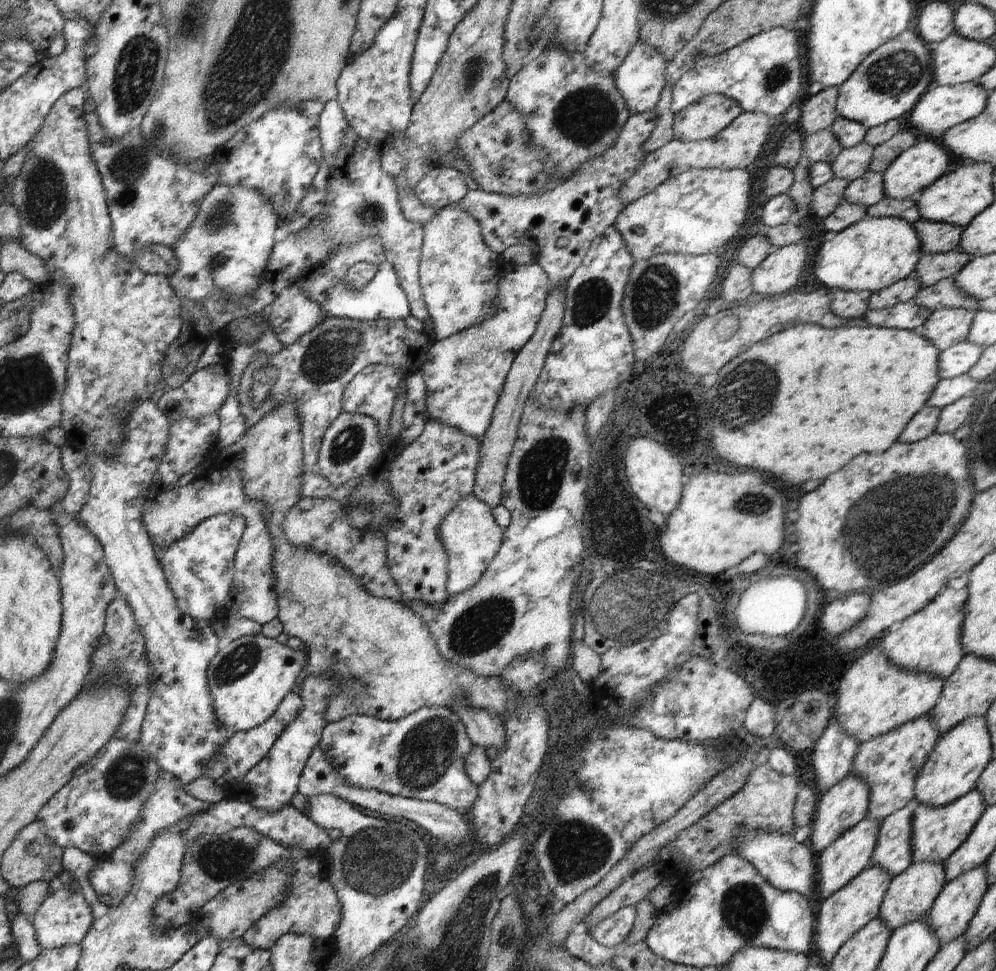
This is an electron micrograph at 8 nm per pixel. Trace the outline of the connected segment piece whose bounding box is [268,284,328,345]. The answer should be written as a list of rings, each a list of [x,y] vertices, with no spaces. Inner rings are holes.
[[[294,284],[279,292],[269,305],[268,320],[276,338],[283,345],[289,345],[310,332],[327,316],[318,303],[308,300],[297,284]]]

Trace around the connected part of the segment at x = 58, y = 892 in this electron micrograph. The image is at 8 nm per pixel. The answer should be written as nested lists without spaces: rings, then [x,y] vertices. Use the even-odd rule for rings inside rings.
[[[63,870],[51,880],[47,891],[48,894],[42,906],[30,916],[38,944],[43,949],[80,945],[94,921],[91,908],[82,894],[81,886],[74,876],[67,870]]]

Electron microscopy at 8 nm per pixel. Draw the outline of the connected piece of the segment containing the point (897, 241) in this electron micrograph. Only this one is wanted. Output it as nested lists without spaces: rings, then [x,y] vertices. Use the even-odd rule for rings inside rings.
[[[866,214],[862,220],[851,224],[848,228],[837,233],[832,240],[824,242],[820,246],[820,250],[816,254],[814,274],[818,282],[824,284],[831,292],[834,289],[840,289],[873,293],[911,276],[921,256],[920,241],[914,227],[909,222],[894,217],[874,218]]]

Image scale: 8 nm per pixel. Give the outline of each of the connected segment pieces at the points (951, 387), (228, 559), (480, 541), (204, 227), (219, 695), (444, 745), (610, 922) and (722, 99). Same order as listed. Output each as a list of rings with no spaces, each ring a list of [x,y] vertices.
[[[967,374],[951,379],[940,379],[928,397],[925,406],[943,409],[959,398],[972,395],[978,383]]]
[[[233,513],[216,515],[204,519],[164,550],[159,563],[180,612],[194,620],[210,621],[217,610],[227,606],[235,571],[235,554],[244,527],[241,516]]]
[[[473,494],[460,500],[456,508],[444,517],[443,523],[439,526],[439,535],[449,558],[447,580],[449,595],[460,594],[480,580],[482,573],[498,554],[504,539],[503,530],[496,524],[491,508]]]
[[[214,185],[200,201],[196,218],[188,230],[174,243],[172,250],[178,263],[175,264],[175,271],[166,276],[172,290],[180,299],[190,300],[202,300],[216,287],[226,288],[228,292],[225,295],[232,302],[245,297],[260,284],[259,278],[277,243],[274,231],[278,227],[278,220],[273,204],[259,190],[244,185]]]
[[[261,632],[248,634],[221,646],[216,656],[210,659],[207,683],[214,701],[215,720],[232,736],[237,732],[249,731],[265,723],[279,707],[283,698],[295,688],[296,678],[307,664],[306,652],[293,650],[278,639],[271,639]]]
[[[422,707],[397,721],[383,721],[368,715],[352,715],[328,723],[319,740],[321,751],[350,786],[372,789],[389,795],[443,804],[465,815],[478,796],[478,787],[464,770],[465,756],[473,747],[464,723],[448,707]]]
[[[630,905],[617,910],[612,916],[604,919],[591,933],[588,933],[598,944],[612,948],[622,944],[630,934],[637,917],[637,908]]]
[[[721,94],[704,96],[673,116],[674,139],[711,139],[743,113],[741,105]]]

